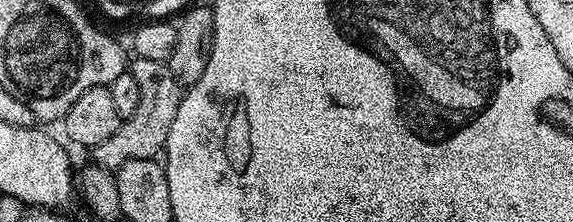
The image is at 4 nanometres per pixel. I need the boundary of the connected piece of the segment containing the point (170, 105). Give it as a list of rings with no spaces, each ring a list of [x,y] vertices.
[[[135,58],[129,64],[128,70],[132,77],[136,77],[136,85],[140,88],[140,102],[136,104],[132,117],[123,119],[116,133],[92,151],[93,162],[111,169],[124,165],[124,161],[152,159],[163,154],[168,132],[172,130],[172,121],[176,121],[178,102],[184,94],[166,63]]]

